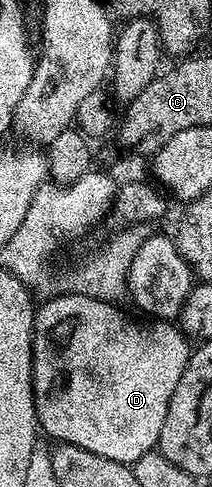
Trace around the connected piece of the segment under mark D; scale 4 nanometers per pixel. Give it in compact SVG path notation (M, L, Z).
M67 292L66 295L58 295L55 299L50 299L46 304L39 306L34 313L34 344L32 345L32 377L34 378L34 404L36 405L36 413L38 414L38 425L43 432L46 431L58 443L71 443L72 445L80 445L80 449L88 449L88 453L100 453L100 457L108 457L108 461L120 461L127 465L133 465L137 459L144 457L144 453L155 450L158 446L158 438L160 437L160 429L164 425L164 417L168 417L168 401L172 401L172 393L176 393L176 385L180 382L180 373L184 373L184 369L190 360L192 343L189 338L173 322L170 321L142 321L146 323L137 323L134 319L129 319L124 312L121 311L121 306L105 303L99 299L93 299L84 294L76 294Z

